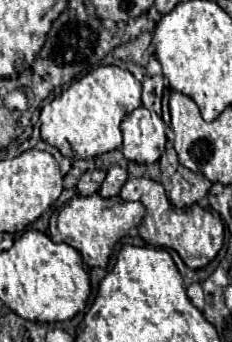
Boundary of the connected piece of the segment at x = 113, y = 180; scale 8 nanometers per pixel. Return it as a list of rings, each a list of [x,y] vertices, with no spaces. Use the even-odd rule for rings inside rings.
[[[113,165],[107,171],[107,177],[105,177],[105,181],[103,181],[101,189],[99,189],[101,197],[109,199],[109,197],[119,195],[119,191],[121,191],[121,187],[123,187],[125,181],[127,181],[127,171],[123,167],[119,167],[119,165]]]

